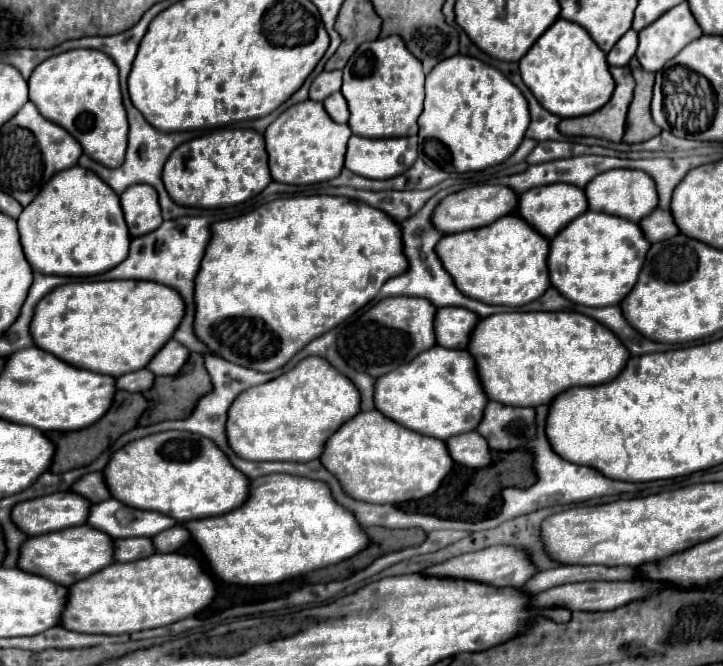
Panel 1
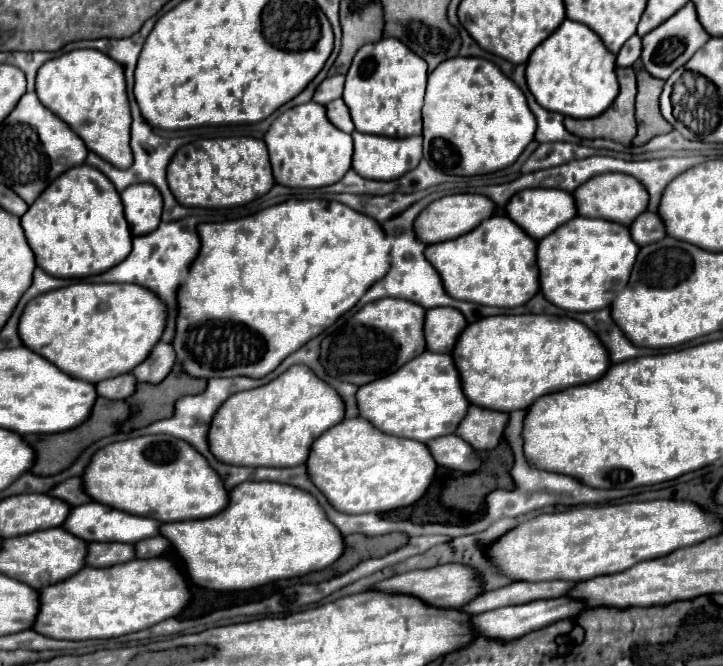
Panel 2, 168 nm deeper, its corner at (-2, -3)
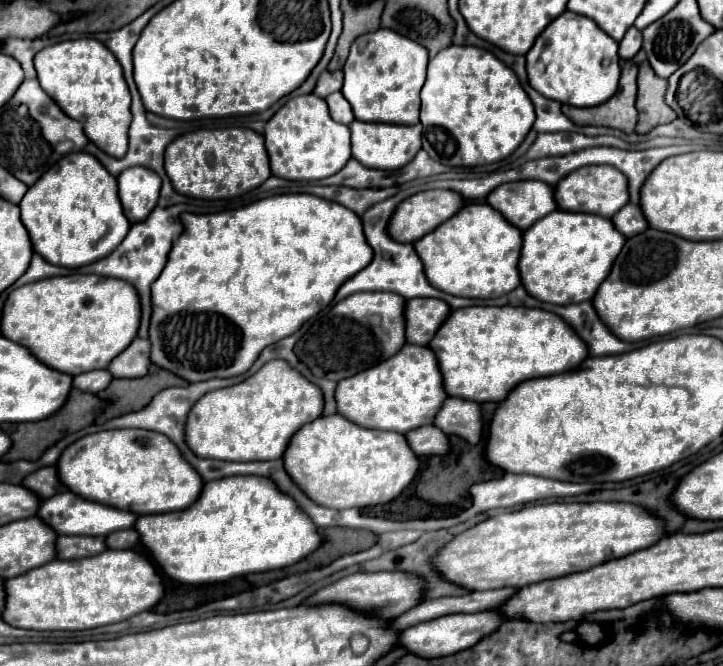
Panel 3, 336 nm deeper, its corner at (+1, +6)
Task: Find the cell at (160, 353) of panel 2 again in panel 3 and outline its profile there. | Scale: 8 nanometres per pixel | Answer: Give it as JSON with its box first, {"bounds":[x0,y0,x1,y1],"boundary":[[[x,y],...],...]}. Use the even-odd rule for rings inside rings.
{"bounds":[109,339,151,377],"boundary":[[[135,339],[121,355],[117,355],[109,363],[109,371],[113,371],[115,377],[145,377],[151,367],[151,343],[149,339]]]}

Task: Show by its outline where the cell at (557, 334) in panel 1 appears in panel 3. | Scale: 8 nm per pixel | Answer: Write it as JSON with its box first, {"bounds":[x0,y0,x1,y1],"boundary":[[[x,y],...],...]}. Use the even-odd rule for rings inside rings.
{"bounds":[429,307,589,403],"boundary":[[[465,307],[457,309],[445,319],[441,331],[437,331],[433,343],[429,347],[435,351],[439,369],[443,373],[443,385],[447,393],[457,393],[453,397],[487,403],[493,399],[505,399],[519,383],[559,375],[565,371],[577,369],[587,357],[589,349],[583,339],[577,337],[573,327],[565,323],[559,315],[543,311],[543,309],[527,309],[527,307]]]}

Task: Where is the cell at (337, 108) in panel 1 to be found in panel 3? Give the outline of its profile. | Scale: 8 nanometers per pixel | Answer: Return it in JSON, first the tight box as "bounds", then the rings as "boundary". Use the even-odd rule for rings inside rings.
{"bounds":[325,93,355,125],"boundary":[[[333,93],[333,95],[329,95],[325,101],[327,101],[327,105],[329,105],[331,117],[333,117],[337,123],[349,125],[349,123],[355,119],[353,113],[351,113],[351,105],[349,105],[349,101],[343,97],[343,93]]]}

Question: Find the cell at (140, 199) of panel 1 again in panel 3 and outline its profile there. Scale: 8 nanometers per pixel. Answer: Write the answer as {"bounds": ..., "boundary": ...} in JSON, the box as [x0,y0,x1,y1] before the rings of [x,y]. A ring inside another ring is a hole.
{"bounds":[117,167,161,223],"boundary":[[[131,167],[117,177],[117,183],[119,193],[123,183],[123,213],[129,223],[139,223],[147,219],[157,205],[161,179],[147,167]]]}

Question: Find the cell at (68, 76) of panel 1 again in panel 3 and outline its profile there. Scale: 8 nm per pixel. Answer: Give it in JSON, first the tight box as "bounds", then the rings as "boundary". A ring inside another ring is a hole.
{"bounds":[35,39,131,157],"boundary":[[[75,39],[49,45],[35,55],[35,71],[41,89],[83,125],[85,135],[107,155],[123,157],[131,123],[131,95],[115,55],[97,39]]]}

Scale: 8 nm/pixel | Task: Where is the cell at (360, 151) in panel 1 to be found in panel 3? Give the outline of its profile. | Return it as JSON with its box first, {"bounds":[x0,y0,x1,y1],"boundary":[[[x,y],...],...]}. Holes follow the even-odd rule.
{"bounds":[351,121,421,169],"boundary":[[[353,121],[351,125],[353,159],[371,169],[401,169],[421,149],[421,123],[417,125],[387,125],[387,123],[363,123]]]}

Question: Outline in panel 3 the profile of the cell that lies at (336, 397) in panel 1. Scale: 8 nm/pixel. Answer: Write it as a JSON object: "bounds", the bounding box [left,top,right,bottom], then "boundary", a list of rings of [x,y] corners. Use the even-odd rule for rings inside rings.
{"bounds":[187,359,323,461],"boundary":[[[275,359],[263,365],[255,375],[249,379],[205,393],[189,413],[189,427],[187,427],[187,443],[199,457],[221,459],[221,461],[271,461],[285,455],[285,449],[293,435],[305,425],[321,417],[323,413],[323,391],[315,383],[307,381],[299,371],[289,367],[285,359]]]}

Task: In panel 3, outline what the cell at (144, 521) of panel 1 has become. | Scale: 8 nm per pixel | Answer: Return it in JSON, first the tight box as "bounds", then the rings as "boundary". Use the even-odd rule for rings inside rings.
{"bounds":[37,491,139,537],"boundary":[[[67,491],[67,493],[57,493],[49,499],[43,499],[43,503],[37,511],[37,517],[41,517],[47,525],[51,525],[59,535],[105,535],[107,537],[113,531],[133,529],[139,515],[117,509],[117,507],[101,505],[101,503],[83,499],[83,497]]]}

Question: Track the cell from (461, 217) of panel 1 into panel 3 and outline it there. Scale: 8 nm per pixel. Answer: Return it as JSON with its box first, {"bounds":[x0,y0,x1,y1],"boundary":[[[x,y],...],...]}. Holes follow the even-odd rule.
{"bounds":[389,189,465,243],"boundary":[[[433,189],[411,195],[393,213],[389,235],[401,243],[415,243],[457,215],[463,205],[465,199],[457,191],[449,189]]]}

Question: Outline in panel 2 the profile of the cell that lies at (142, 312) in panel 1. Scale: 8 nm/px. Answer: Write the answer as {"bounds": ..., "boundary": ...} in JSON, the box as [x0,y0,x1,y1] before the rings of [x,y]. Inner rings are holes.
{"bounds":[18,284,166,384],"boundary":[[[70,284],[46,294],[32,298],[18,322],[18,334],[26,348],[44,356],[48,362],[56,364],[62,372],[72,378],[98,384],[100,380],[128,374],[160,340],[166,324],[166,306],[160,298],[152,296],[148,288],[138,288],[136,284]]]}

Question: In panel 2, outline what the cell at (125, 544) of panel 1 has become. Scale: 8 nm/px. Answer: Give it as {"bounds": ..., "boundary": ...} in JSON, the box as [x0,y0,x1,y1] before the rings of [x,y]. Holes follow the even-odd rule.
{"bounds":[86,544,134,566],"boundary":[[[88,544],[86,566],[114,566],[120,562],[134,560],[134,546],[132,544]]]}

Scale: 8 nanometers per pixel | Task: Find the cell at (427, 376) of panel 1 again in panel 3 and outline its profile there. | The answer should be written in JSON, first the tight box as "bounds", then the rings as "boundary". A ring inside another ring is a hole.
{"bounds":[337,343,445,433],"boundary":[[[407,343],[393,359],[369,367],[337,385],[337,411],[365,429],[407,433],[411,429],[431,425],[443,407],[445,399],[443,375],[439,371],[435,353],[429,347]]]}

